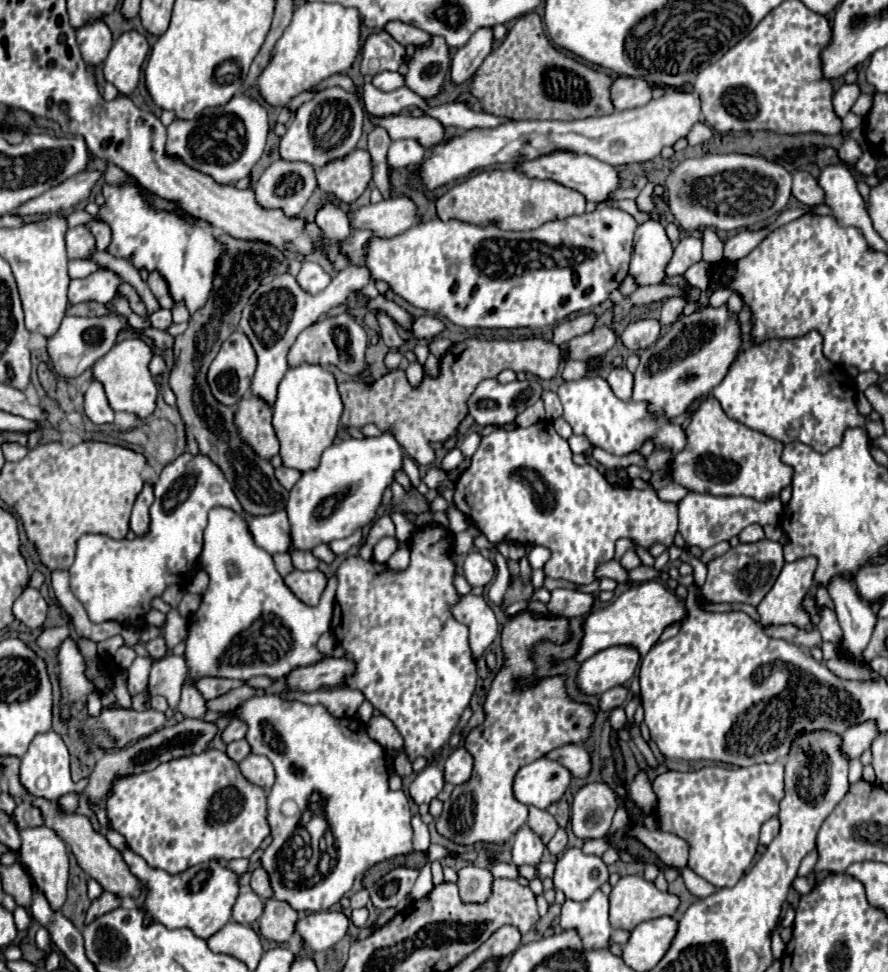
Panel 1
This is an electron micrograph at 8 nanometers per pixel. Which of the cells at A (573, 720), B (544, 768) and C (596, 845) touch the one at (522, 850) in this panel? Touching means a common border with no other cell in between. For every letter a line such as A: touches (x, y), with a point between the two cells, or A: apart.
A: touches (517, 830)
B: apart
C: apart

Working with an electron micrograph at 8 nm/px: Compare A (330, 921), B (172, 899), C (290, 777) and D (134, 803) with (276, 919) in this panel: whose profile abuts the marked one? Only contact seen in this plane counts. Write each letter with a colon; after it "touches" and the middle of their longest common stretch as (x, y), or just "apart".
A: touches (295, 926)
B: apart
C: touches (287, 903)
D: apart

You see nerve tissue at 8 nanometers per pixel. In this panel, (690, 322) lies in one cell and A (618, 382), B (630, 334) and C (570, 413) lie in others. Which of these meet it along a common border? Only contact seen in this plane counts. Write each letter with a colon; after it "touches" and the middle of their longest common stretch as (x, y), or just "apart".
A: touches (632, 387)
B: touches (652, 343)
C: touches (650, 410)

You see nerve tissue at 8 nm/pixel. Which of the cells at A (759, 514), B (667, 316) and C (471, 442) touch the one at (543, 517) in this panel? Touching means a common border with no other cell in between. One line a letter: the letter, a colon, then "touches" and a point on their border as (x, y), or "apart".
A: touches (678, 517)
B: apart
C: touches (477, 447)

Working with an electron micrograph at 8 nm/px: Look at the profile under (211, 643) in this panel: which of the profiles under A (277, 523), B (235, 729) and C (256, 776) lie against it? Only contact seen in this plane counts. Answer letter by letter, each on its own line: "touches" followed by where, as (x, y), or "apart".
A: touches (253, 538)
B: apart
C: apart

